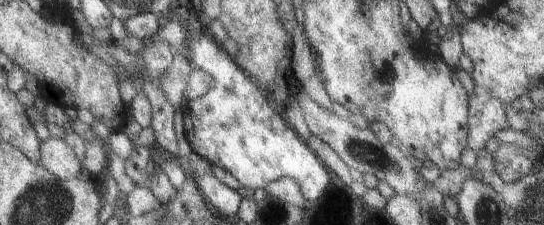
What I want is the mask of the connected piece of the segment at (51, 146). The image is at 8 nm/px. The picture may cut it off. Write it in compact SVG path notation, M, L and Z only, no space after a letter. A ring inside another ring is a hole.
M49 138L43 142L40 164L62 180L72 180L86 174L72 146L62 138Z

